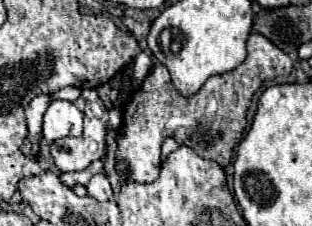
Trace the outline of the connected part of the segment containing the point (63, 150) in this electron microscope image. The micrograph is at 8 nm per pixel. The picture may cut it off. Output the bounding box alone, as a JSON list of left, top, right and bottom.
[49,89,121,173]

